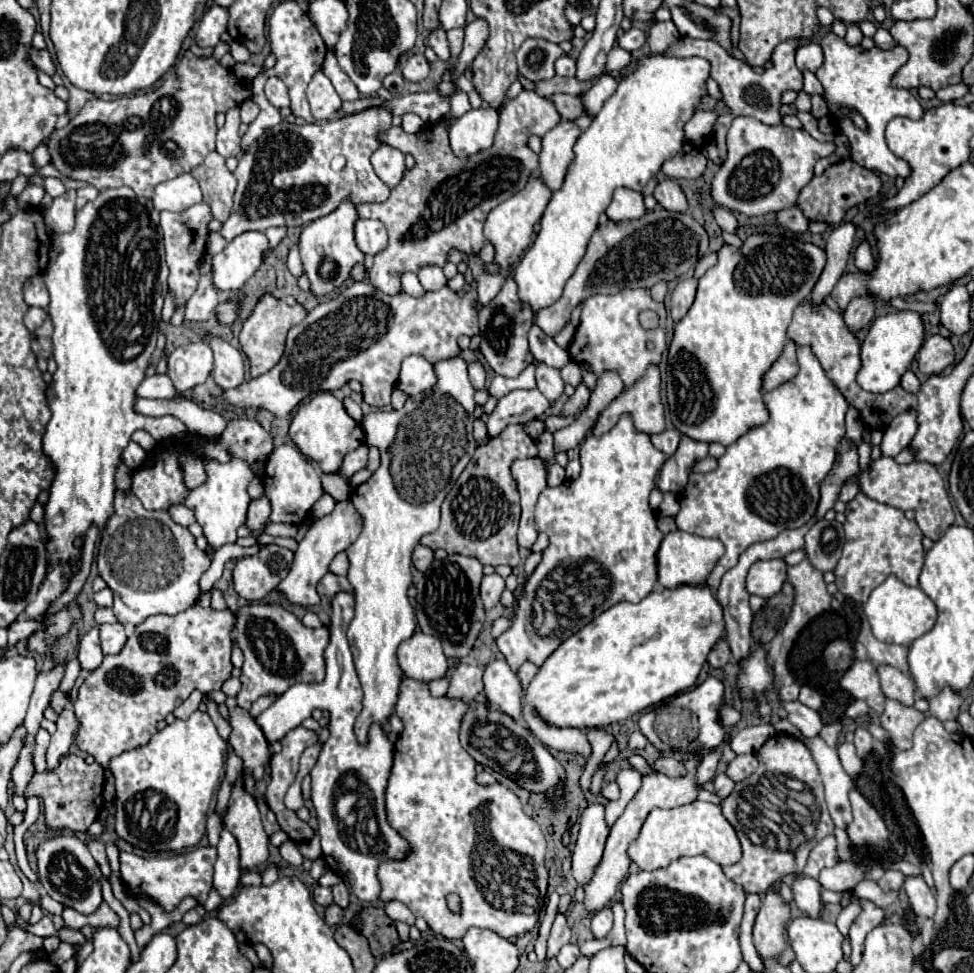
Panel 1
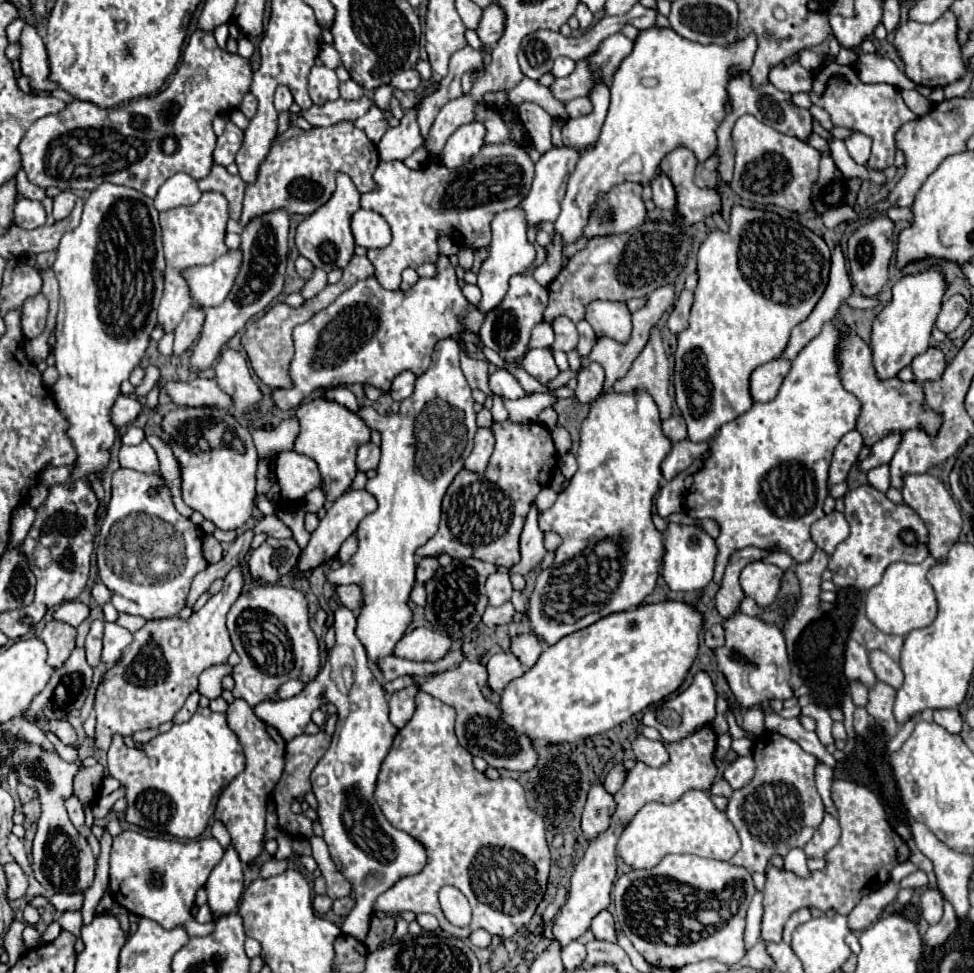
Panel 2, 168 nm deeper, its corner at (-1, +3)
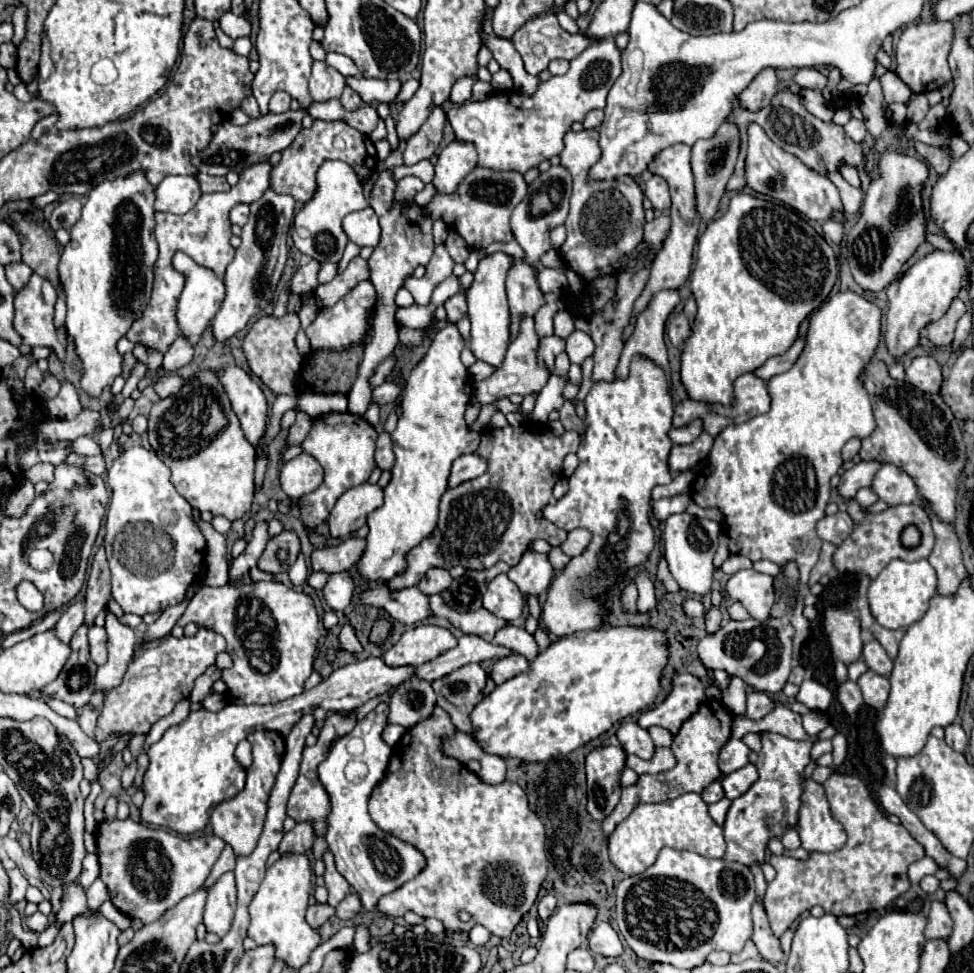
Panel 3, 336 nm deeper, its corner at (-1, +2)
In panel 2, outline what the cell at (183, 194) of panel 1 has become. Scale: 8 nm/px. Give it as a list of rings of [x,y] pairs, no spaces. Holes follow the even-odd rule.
[[[178,172],[160,186],[160,190],[154,198],[154,206],[156,206],[156,210],[162,212],[162,210],[176,208],[176,206],[192,206],[198,200],[200,200],[198,182],[192,176]]]

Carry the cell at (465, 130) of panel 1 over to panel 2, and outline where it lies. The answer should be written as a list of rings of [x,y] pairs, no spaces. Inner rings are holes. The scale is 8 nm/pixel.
[[[470,122],[460,126],[446,142],[444,150],[440,152],[440,162],[444,166],[458,168],[464,162],[468,162],[468,158],[476,156],[478,150],[482,148],[482,138],[484,138],[486,128],[480,122]]]

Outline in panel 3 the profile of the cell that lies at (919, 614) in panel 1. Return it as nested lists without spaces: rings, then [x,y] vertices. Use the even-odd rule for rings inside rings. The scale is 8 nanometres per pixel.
[[[894,559],[870,583],[868,601],[870,601],[870,611],[874,619],[882,627],[906,629],[924,617],[924,613],[928,611],[928,601],[934,593],[936,593],[936,571],[932,571],[932,565],[926,559],[914,561],[914,563]]]

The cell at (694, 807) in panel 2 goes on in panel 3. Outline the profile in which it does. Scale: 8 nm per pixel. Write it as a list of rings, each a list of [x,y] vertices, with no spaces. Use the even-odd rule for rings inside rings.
[[[684,793],[674,801],[654,803],[654,805],[638,805],[628,819],[618,823],[614,833],[608,837],[610,859],[624,875],[644,873],[648,867],[656,863],[656,857],[662,847],[686,849],[694,851],[702,857],[720,859],[726,853],[726,841],[722,827],[710,817],[708,805],[698,793]]]

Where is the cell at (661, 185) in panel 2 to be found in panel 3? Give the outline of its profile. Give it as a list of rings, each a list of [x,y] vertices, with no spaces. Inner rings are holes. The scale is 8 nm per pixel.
[[[654,175],[646,181],[646,189],[644,189],[644,195],[652,201],[652,207],[656,211],[666,211],[670,207],[670,193],[668,193],[668,183]]]

